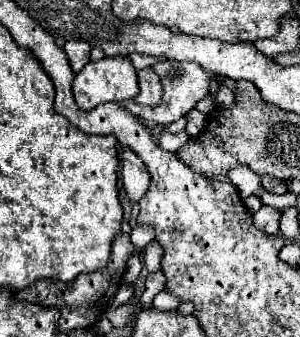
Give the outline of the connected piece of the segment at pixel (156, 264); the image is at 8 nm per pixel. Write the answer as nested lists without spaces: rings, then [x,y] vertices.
[[[152,240],[152,242],[144,248],[144,266],[148,268],[148,272],[154,272],[154,270],[160,268],[162,256],[164,256],[162,246],[160,246],[156,240]]]

